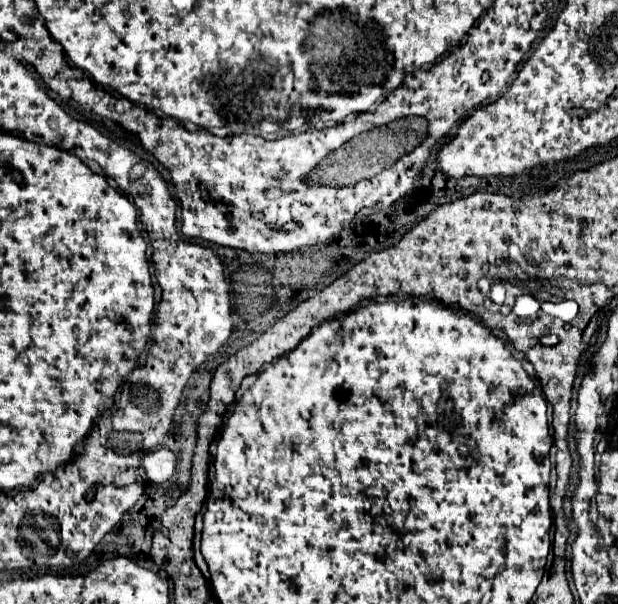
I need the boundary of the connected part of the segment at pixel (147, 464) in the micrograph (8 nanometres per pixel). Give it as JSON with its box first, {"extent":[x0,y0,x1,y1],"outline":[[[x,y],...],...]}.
{"extent":[144,449,176,483],"outline":[[[156,449],[144,455],[144,471],[152,483],[166,483],[176,471],[176,455],[170,449]]]}

